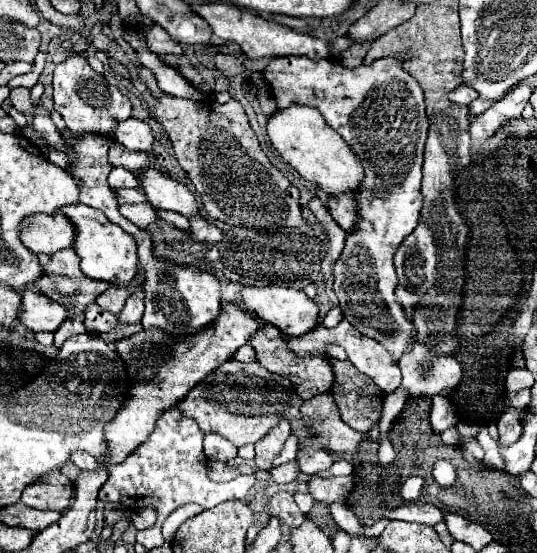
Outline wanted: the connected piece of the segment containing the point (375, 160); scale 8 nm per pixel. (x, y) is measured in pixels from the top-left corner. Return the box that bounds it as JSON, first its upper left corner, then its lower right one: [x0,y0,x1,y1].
[264,56,428,362]

